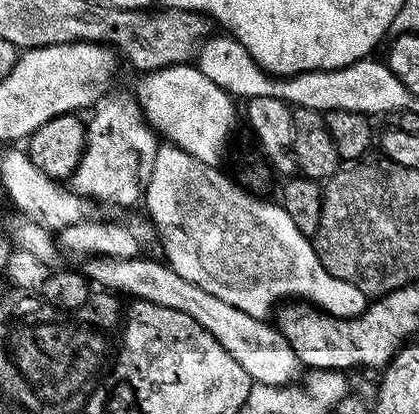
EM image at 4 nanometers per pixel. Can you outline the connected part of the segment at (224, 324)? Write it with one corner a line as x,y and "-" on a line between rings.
143,256
119,260
92,257
85,262
83,271
90,281
99,283
96,285
108,291
117,294
125,292
132,299
149,301
187,314
215,337
219,344
243,366
243,370
247,371
254,383
284,387
302,377
302,362
276,325
267,324
262,317
249,315
223,299
208,294
202,287
195,286
185,278
180,278
168,263
158,260
143,258

